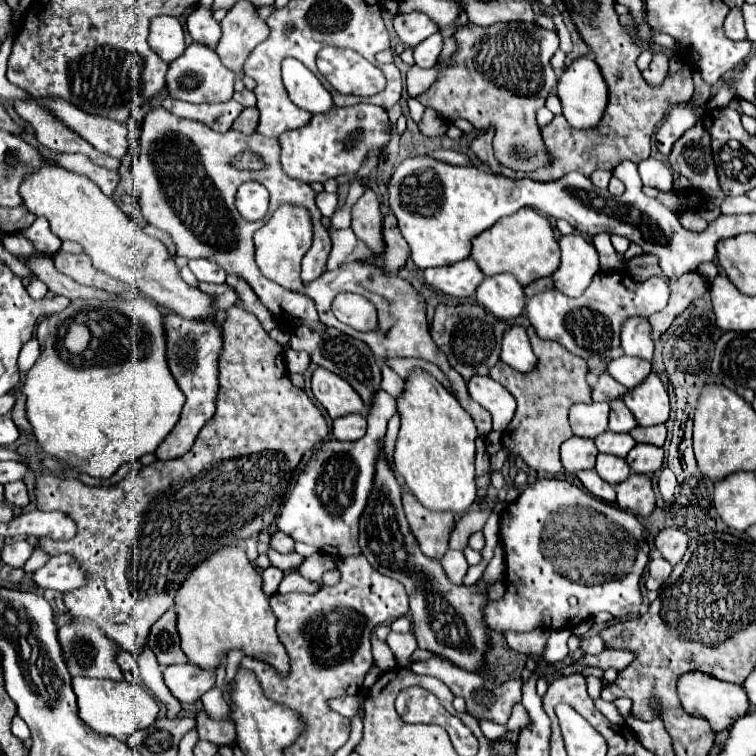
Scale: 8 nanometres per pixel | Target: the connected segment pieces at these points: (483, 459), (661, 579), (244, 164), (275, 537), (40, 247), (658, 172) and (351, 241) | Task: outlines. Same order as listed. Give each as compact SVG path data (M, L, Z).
M477 439L477 459L475 459L475 467L477 467L477 475L485 475L489 473L489 453L485 449L485 439Z
M653 557L649 561L649 575L647 575L647 581L645 581L647 589L649 591L659 589L667 581L669 575L671 575L671 565L663 557Z
M245 151L245 153L241 153L241 155L237 157L237 161L235 161L235 167L239 167L239 169L251 169L251 171L255 171L255 169L259 169L259 167L265 167L265 165L259 161L259 157L257 157L257 155L253 155L253 153Z
M275 531L271 535L271 549L275 549L277 553L293 553L293 539L289 539L289 535L285 535L283 531Z
M35 219L35 223L23 231L23 235L33 243L33 247L39 251L39 253L55 253L59 251L61 247L61 239L57 239L57 235L51 233L49 229L49 223L45 219Z
M645 159L639 163L639 175L643 179L645 187L653 187L659 191L671 191L673 189L673 177L671 169L659 161L659 159Z
M323 217L323 225L329 229L329 235L333 241L333 249L331 249L331 255L327 261L327 269L333 271L335 267L339 267L339 263L345 263L349 259L349 255L353 253L353 249L357 245L357 239L355 239L355 233L351 227L349 229L333 229L331 219L325 219L325 217Z

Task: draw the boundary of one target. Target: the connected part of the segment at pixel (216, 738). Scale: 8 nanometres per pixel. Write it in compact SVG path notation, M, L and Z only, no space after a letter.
M197 713L199 739L211 741L215 745L231 745L235 741L235 727L231 719L211 719L207 713Z

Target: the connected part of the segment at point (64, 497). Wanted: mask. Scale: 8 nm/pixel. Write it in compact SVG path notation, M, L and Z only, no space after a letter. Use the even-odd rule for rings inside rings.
M237 305L229 307L227 315L227 329L223 331L225 345L219 359L217 411L183 457L139 467L135 473L127 475L127 479L111 487L87 487L79 479L51 473L43 473L35 479L37 509L63 511L75 519L77 525L77 535L71 541L39 539L43 551L49 555L73 555L87 573L85 587L63 593L67 613L95 621L107 637L133 657L141 655L151 625L173 607L177 587L201 559L225 545L245 541L263 529L271 529L303 453L315 443L321 443L329 433L317 405L313 405L303 389L287 379L289 373L283 347L269 337L255 315Z

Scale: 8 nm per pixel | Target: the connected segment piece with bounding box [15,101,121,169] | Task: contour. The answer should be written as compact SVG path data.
M17 101L15 111L25 121L31 123L31 127L37 133L39 143L43 143L45 147L49 147L53 151L59 151L59 153L83 153L93 163L97 163L97 165L101 165L105 169L119 169L119 165L121 165L119 159L113 159L113 157L109 157L105 153L99 153L95 147L85 143L85 139L81 139L77 133L69 131L53 115L49 115L49 111L45 111L45 107L39 107L37 103Z

